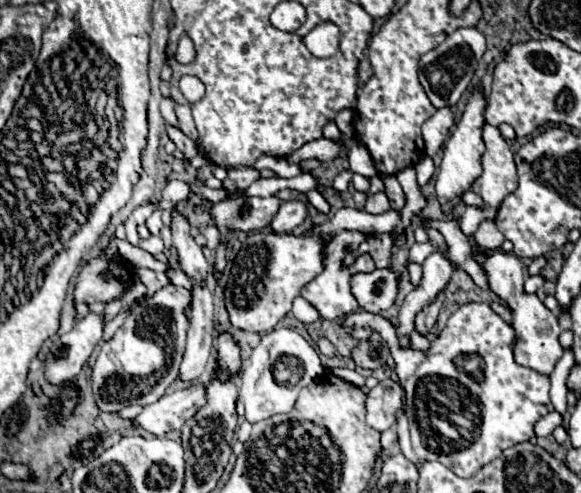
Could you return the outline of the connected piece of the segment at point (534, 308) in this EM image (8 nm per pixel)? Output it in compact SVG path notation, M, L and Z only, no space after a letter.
M493 251L487 253L487 261L483 267L485 275L489 277L489 287L493 293L497 293L513 311L513 329L517 335L517 347L515 347L515 359L519 365L525 367L533 367L535 371L541 371L545 375L551 375L551 371L555 369L557 361L563 355L563 347L559 345L559 323L557 317L541 303L541 299L533 293L525 293L523 289L523 267L519 263L519 259L511 253L501 253L501 251Z

